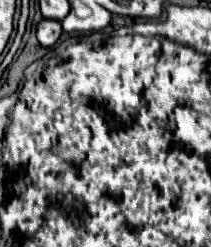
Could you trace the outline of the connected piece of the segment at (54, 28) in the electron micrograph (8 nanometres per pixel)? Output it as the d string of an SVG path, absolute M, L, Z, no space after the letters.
M42 20L40 24L38 24L38 42L42 44L42 46L46 46L46 48L50 48L58 38L60 38L60 34L62 34L62 26L60 26L60 22L58 20Z

